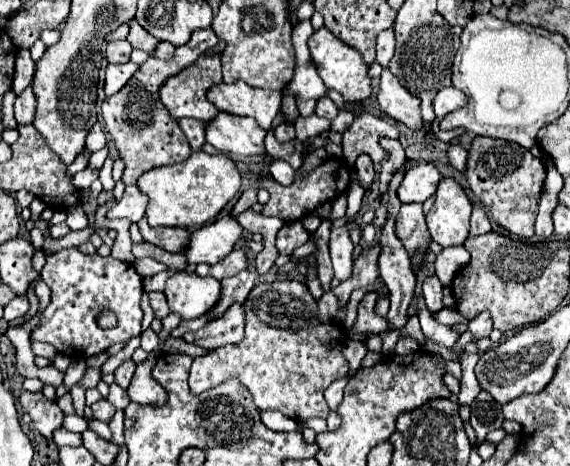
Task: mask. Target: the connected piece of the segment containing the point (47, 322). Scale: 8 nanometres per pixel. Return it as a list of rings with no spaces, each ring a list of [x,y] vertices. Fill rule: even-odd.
[[[71,247],[47,255],[41,279],[51,287],[51,301],[41,317],[41,323],[33,329],[31,339],[51,343],[59,353],[71,359],[89,359],[105,351],[113,343],[129,341],[131,337],[141,335],[141,297],[145,289],[143,277],[131,263],[113,257],[101,257],[97,253],[85,255],[79,249]],[[103,311],[113,311],[117,315],[117,327],[99,327],[97,317]]]

